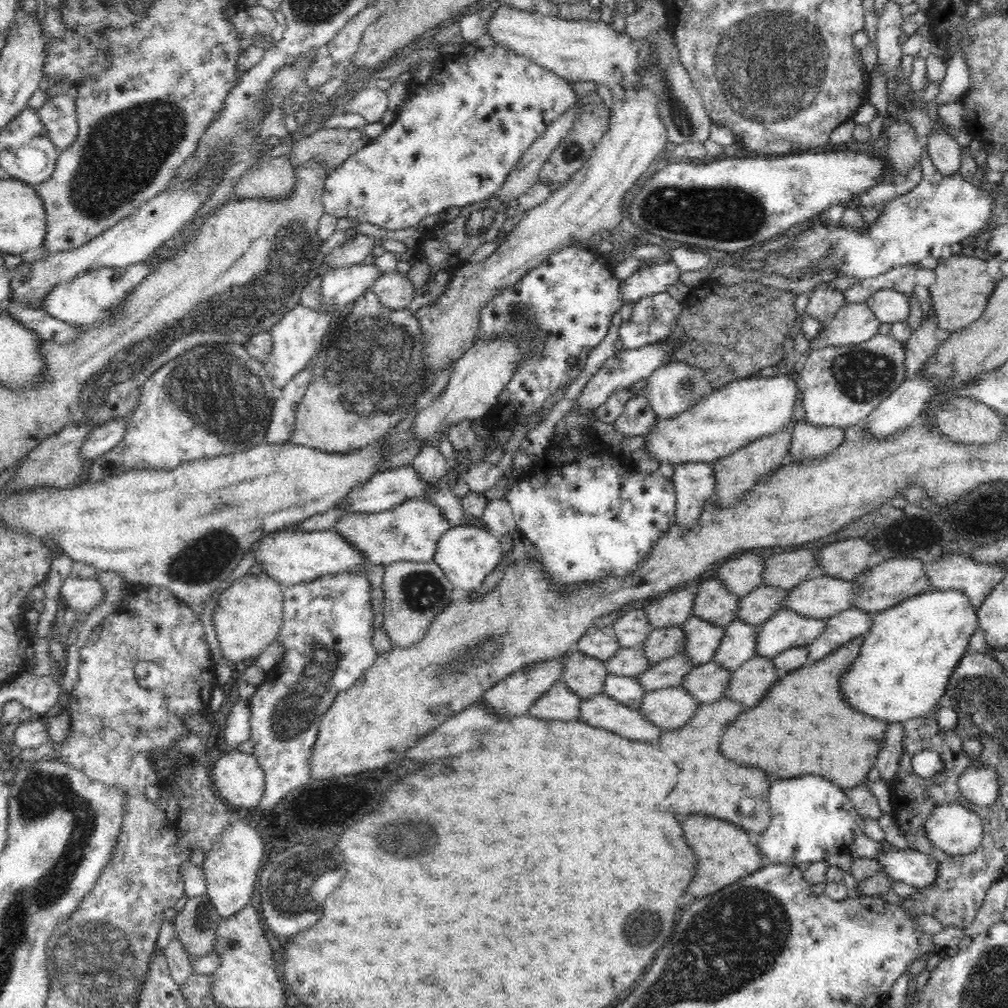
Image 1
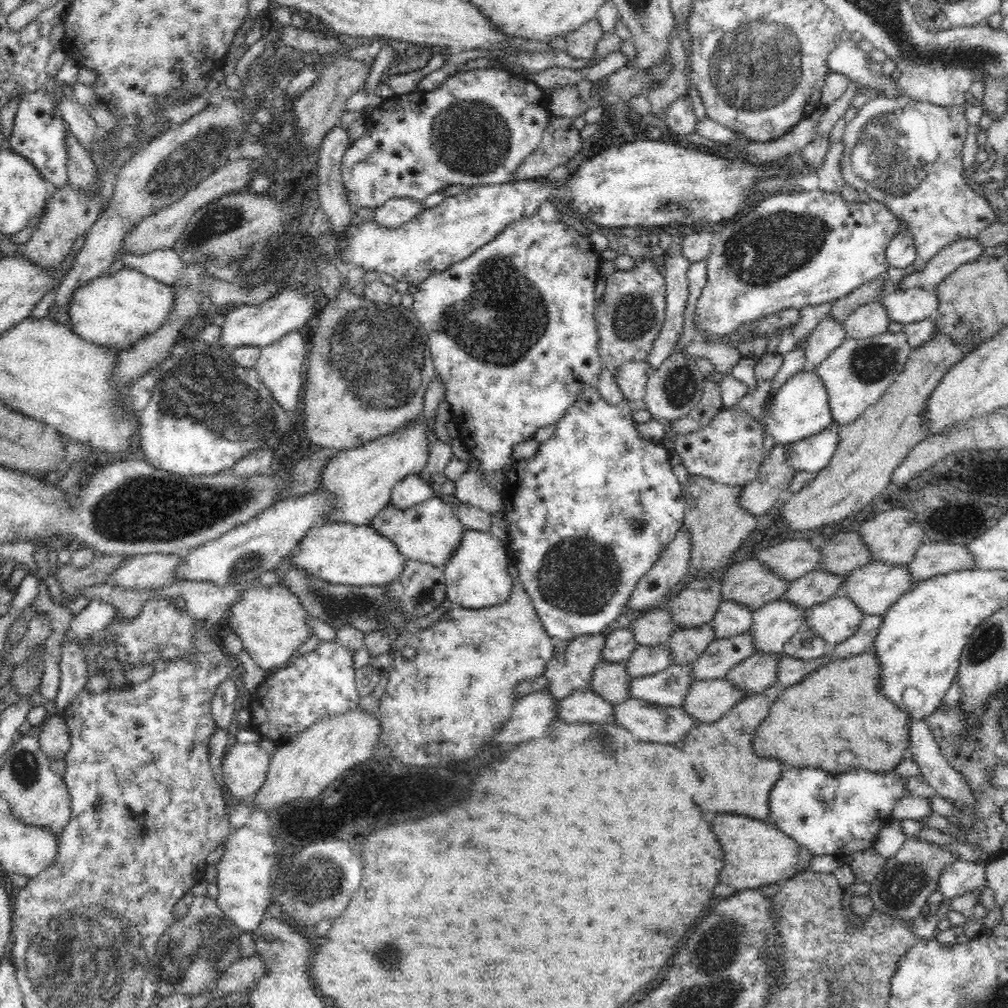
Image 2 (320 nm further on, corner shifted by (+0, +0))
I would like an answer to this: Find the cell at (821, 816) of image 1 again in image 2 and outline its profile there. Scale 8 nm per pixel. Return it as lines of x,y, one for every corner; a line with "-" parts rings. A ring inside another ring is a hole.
792,768
782,774
776,786
770,792
770,814
767,822
778,827
786,836
790,836
802,845
812,855
835,855
852,853
872,849
878,834
892,818
892,809
898,800
908,796
906,787
908,777
896,775
894,772
878,774
868,770
850,770
842,772
840,776
824,772
820,768

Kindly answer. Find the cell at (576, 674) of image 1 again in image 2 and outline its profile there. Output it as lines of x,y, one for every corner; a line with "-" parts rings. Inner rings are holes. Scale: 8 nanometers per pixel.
602,660
594,672
590,687
598,695
613,705
622,704
630,699
630,682
632,677
626,673
625,663
611,663

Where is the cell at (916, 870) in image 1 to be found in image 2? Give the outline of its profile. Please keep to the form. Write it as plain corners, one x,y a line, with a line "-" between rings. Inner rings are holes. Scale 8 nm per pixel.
962,858
946,866
938,880
938,890
946,899
958,898
986,888
986,873
982,863
964,861

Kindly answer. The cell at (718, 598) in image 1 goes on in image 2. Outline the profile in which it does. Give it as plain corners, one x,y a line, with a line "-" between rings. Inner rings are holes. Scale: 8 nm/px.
754,558
729,564
722,581
722,600
742,603
752,612
763,604
782,599
791,584

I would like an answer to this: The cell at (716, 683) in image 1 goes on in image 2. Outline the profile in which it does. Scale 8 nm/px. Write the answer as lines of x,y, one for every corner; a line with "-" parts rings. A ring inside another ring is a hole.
757,652
738,666
734,666
725,678
738,689
742,689
745,696
762,694
776,682
776,670
782,658
781,654

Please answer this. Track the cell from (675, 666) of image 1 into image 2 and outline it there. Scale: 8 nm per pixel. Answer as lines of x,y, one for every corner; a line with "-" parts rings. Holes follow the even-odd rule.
746,631
727,639
716,639
692,664
694,680
724,679
726,674
742,663
746,658
757,653
752,633

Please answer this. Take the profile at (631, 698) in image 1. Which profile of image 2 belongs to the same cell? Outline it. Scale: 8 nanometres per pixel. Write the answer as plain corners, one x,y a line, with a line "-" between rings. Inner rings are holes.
674,664
662,672
632,678
630,696
656,705
680,707
695,681
692,664

